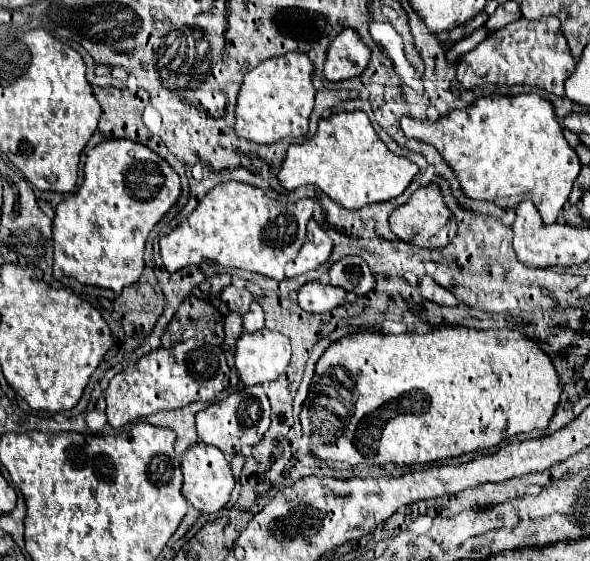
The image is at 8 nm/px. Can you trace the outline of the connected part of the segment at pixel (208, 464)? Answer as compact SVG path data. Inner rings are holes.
M197 442L193 448L189 448L183 454L181 470L183 470L183 488L181 488L181 492L183 492L185 500L191 506L195 506L197 510L201 510L205 514L215 514L229 502L235 480L233 480L233 474L231 474L231 466L229 466L225 454L219 452L219 448Z

